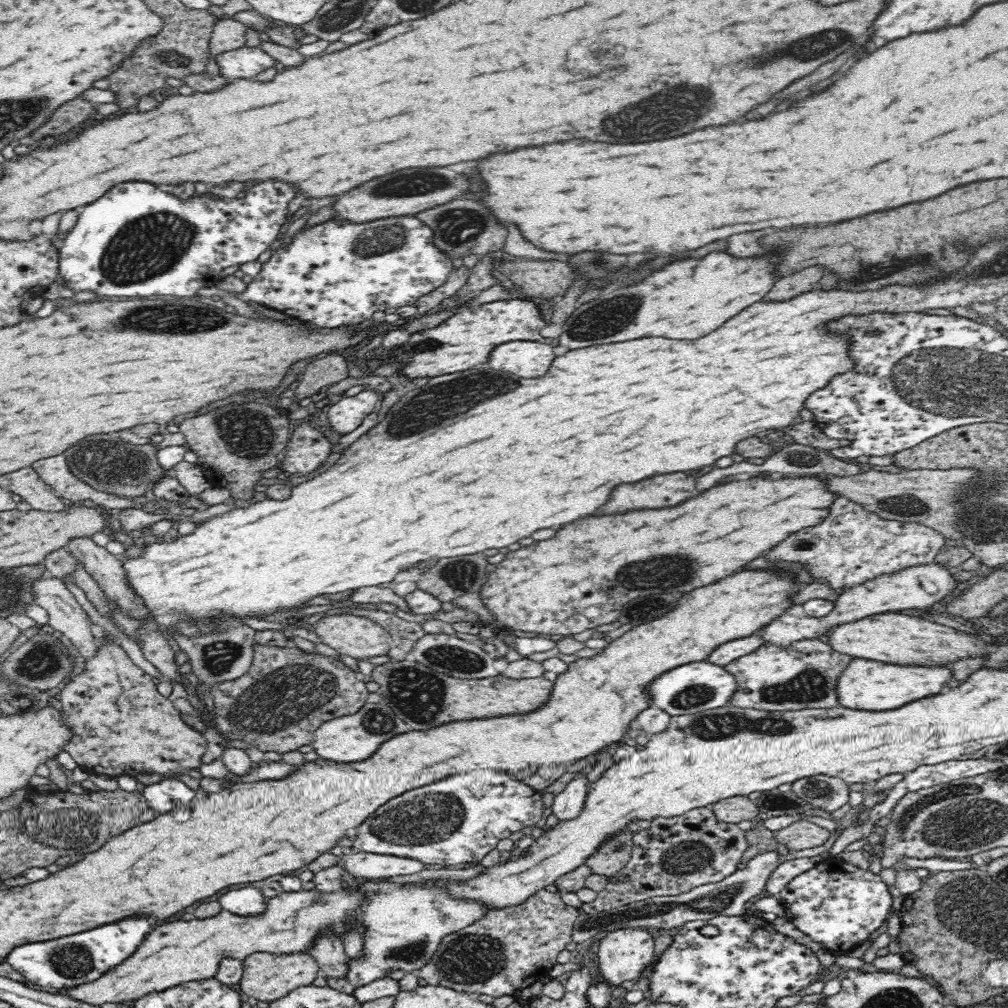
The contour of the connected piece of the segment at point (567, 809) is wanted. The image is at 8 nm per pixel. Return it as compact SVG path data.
M584 776L576 777L562 792L555 794L551 813L559 822L568 822L580 816L589 791L586 779Z

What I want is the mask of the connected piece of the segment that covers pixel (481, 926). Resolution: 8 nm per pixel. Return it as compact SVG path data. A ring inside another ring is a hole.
M545 889L534 892L524 902L516 906L504 906L488 911L478 922L457 930L442 938L430 962L420 968L415 974L424 978L428 985L450 987L474 996L487 994L498 998L518 993L522 988L530 986L532 982L540 980L557 964L556 957L566 944L572 941L572 926L578 916L578 909L566 905L562 901L560 892L549 892Z

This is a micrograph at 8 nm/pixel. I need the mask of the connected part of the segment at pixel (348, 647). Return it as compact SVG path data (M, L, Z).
M328 614L315 622L321 642L352 658L384 656L390 650L387 632L374 619L346 614Z

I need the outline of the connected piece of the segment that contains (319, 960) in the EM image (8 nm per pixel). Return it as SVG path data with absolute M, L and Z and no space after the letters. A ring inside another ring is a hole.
M324 930L318 940L314 940L314 946L308 950L308 954L330 978L342 978L348 971L348 956L342 940L338 940L338 936L334 936L330 930Z

